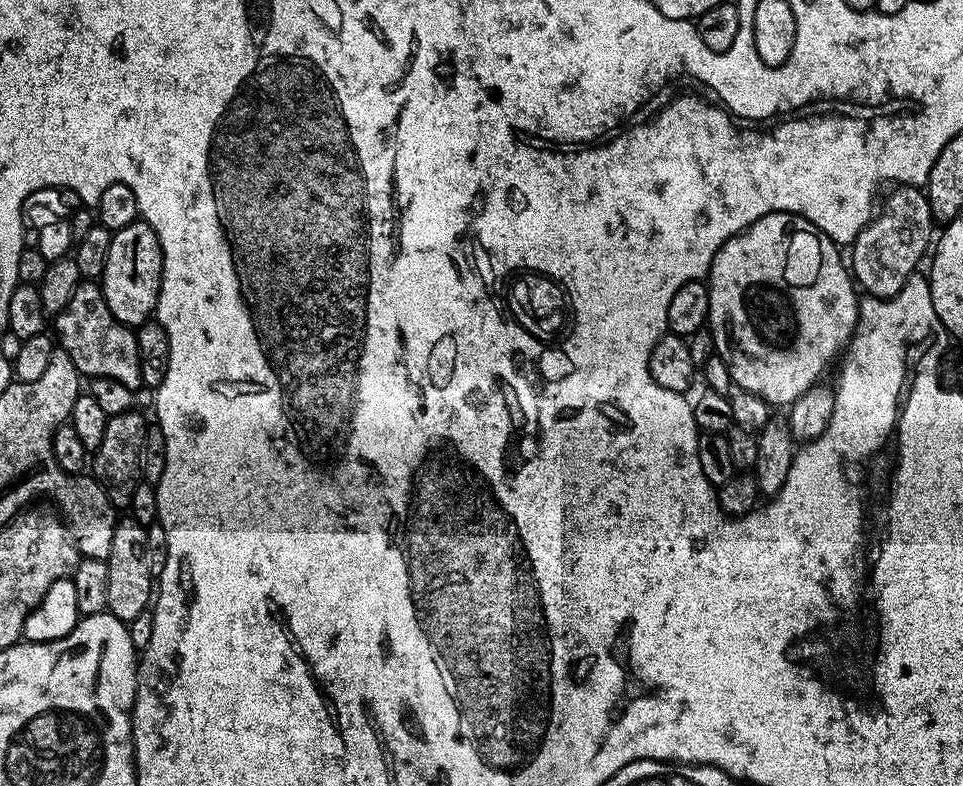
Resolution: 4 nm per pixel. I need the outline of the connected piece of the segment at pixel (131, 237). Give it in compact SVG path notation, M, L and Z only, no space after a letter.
M138 218L130 226L112 233L104 274L98 283L104 289L106 306L110 306L110 314L114 314L118 322L135 330L153 319L160 293L163 265L162 246L158 242L158 234L154 234L152 227L143 220Z

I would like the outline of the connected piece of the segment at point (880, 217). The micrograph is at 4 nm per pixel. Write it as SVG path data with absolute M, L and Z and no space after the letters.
M896 186L891 189L892 192L889 194L888 197L884 200L884 209L877 211L875 215L873 215L872 221L866 225L865 228L858 234L858 238L855 242L850 246L850 252L852 252L852 260L850 256L850 272L851 275L854 277L855 283L859 285L861 289L869 296L877 296L880 300L889 300L894 294L898 294L898 290L902 290L902 286L906 286L906 282L910 277L914 275L917 271L916 268L920 264L920 259L925 256L926 253L929 251L930 245L933 243L934 240L934 232L932 236L932 227L934 227L934 221L932 218L932 211L930 210L930 202L928 201L927 195L919 187L916 186Z

